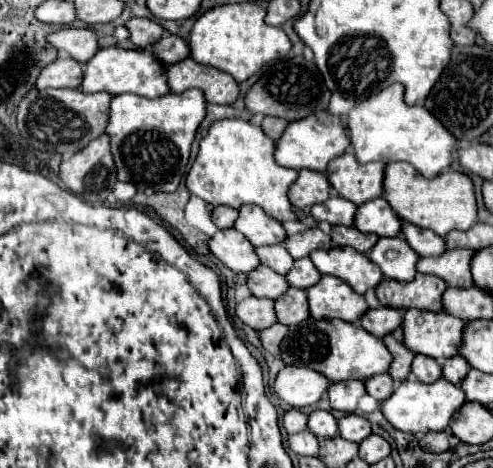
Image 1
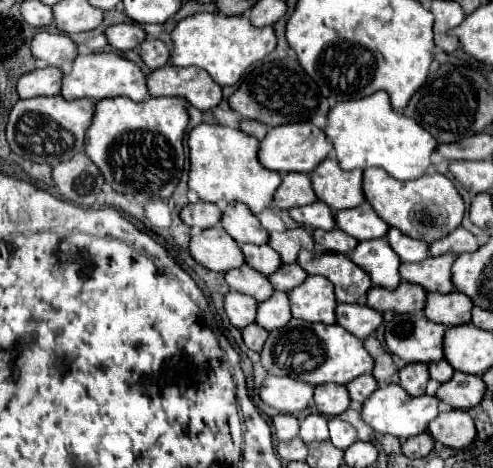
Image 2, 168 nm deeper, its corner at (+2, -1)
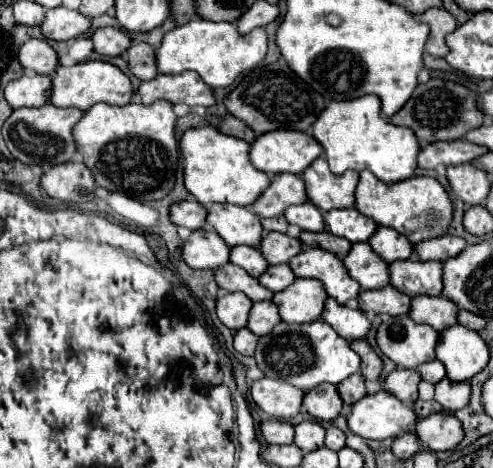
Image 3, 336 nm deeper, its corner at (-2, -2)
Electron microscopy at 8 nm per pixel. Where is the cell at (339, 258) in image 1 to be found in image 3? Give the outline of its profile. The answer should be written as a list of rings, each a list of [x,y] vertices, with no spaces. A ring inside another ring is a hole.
[[[304,249],[292,259],[290,269],[296,277],[322,281],[328,297],[334,297],[340,305],[348,299],[356,299],[360,293],[360,285],[348,277],[342,261],[330,251]]]

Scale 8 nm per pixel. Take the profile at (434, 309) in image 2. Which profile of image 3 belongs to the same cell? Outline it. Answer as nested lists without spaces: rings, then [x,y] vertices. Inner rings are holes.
[[[414,297],[412,311],[408,313],[416,323],[426,323],[438,333],[456,325],[458,307],[444,297]]]

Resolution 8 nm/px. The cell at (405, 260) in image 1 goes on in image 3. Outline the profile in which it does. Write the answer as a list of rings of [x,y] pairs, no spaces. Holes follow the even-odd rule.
[[[354,243],[344,259],[344,267],[362,289],[376,289],[388,285],[388,263],[372,253],[368,243]]]

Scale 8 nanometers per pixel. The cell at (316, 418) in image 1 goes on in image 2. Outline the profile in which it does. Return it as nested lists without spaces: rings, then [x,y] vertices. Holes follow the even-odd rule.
[[[310,414],[300,422],[300,434],[306,444],[312,440],[328,440],[328,420],[322,414]]]

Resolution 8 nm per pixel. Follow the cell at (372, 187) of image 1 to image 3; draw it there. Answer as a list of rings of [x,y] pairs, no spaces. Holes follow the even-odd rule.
[[[318,157],[306,171],[302,173],[308,199],[320,209],[344,209],[354,205],[354,191],[358,183],[356,171],[346,171],[344,175],[334,175],[328,169],[324,157]]]

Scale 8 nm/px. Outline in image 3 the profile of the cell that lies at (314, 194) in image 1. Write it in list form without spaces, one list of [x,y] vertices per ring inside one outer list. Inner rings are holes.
[[[280,173],[272,177],[268,189],[252,203],[252,207],[258,217],[278,217],[284,213],[286,207],[300,205],[306,201],[308,197],[304,191],[302,177],[292,173]]]

